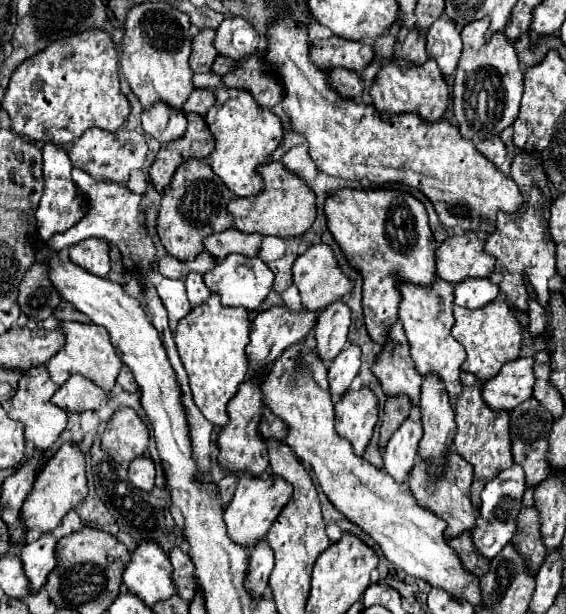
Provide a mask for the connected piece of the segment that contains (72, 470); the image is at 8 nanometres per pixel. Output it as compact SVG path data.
M65 444L39 470L33 492L29 492L29 496L25 498L25 506L21 508L21 524L27 530L39 528L43 534L53 532L61 524L63 516L77 504L81 504L85 496L87 496L87 478L85 478L83 452L75 444Z

